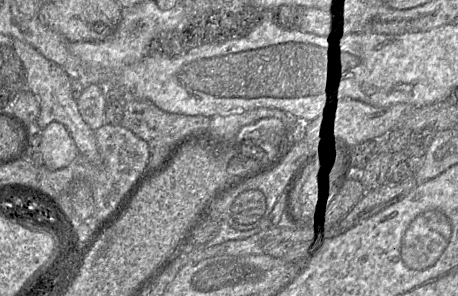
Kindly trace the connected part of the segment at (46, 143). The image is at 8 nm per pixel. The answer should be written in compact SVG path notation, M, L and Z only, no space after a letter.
M51 122L40 133L41 165L49 170L67 167L78 155L78 148L64 125Z

